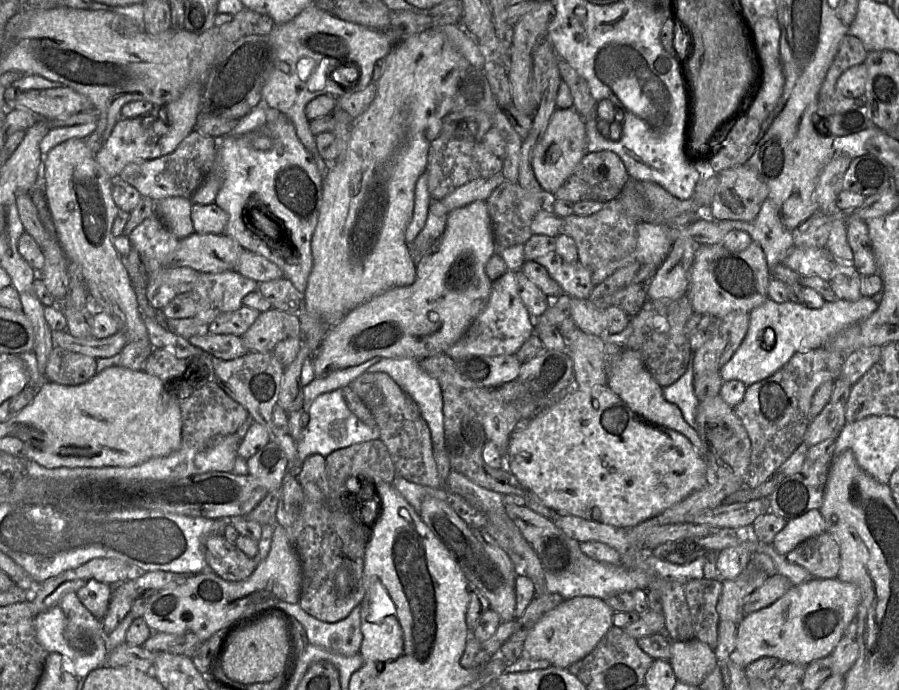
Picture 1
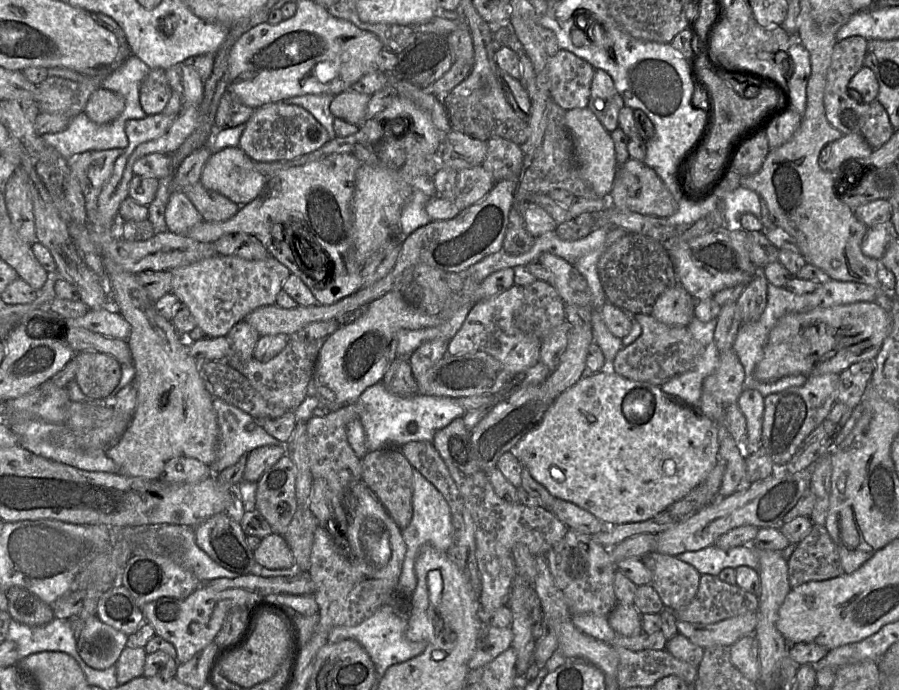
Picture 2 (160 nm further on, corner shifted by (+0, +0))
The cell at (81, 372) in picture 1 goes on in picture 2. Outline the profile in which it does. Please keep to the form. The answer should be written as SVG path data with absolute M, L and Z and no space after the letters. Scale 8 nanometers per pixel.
M97 351L75 353L77 371L74 381L89 400L106 400L118 386L122 370L111 355Z

